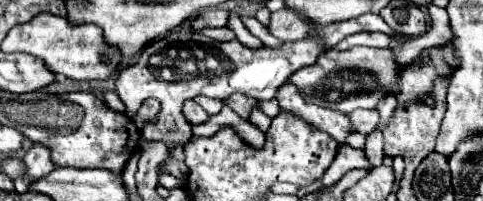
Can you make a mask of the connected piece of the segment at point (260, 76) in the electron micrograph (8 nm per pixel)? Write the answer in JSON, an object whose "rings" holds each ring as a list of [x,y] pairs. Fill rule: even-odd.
{"rings":[[[173,31],[141,51],[141,59],[121,71],[117,79],[117,93],[126,106],[126,112],[138,110],[142,99],[157,97],[161,110],[156,125],[147,123],[140,131],[145,140],[165,141],[169,151],[175,143],[185,145],[191,139],[192,127],[185,123],[181,107],[187,99],[197,95],[211,95],[217,99],[227,99],[231,93],[243,93],[255,99],[275,99],[277,89],[287,81],[297,69],[315,63],[323,45],[313,39],[301,39],[295,43],[283,43],[279,47],[259,47],[249,49],[237,39],[219,43],[197,31]]]}

